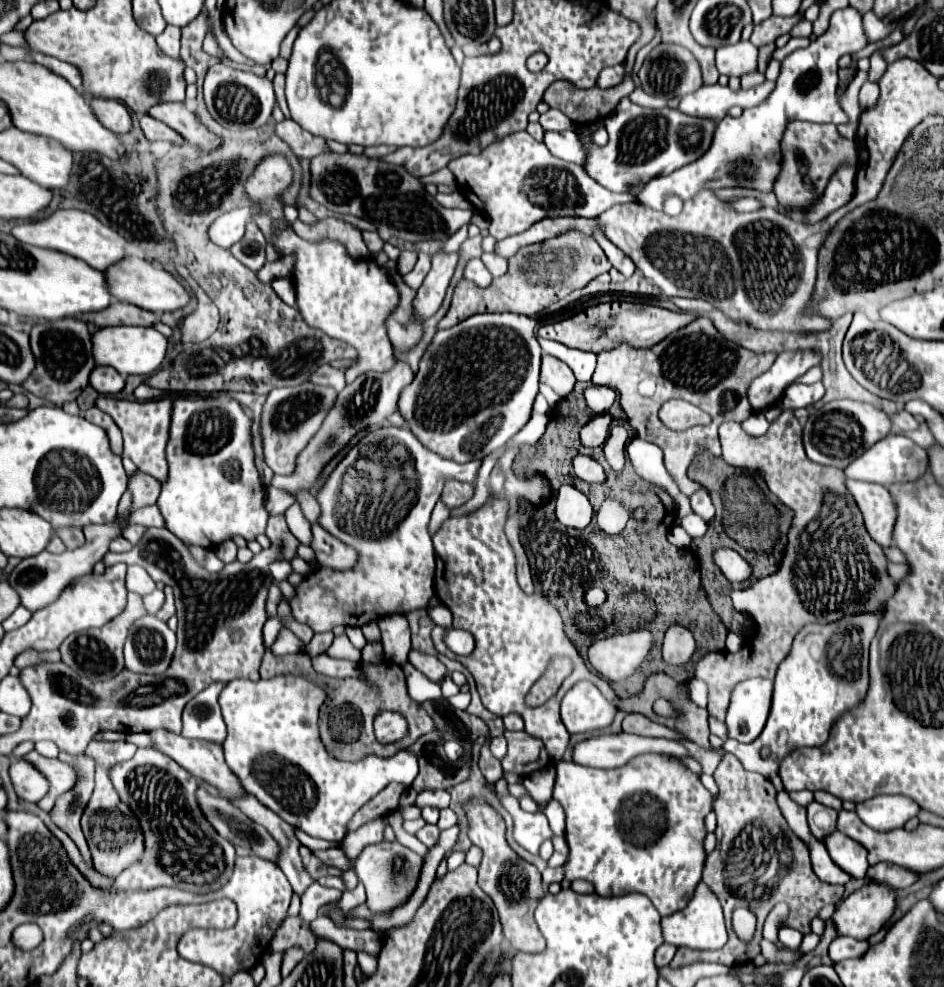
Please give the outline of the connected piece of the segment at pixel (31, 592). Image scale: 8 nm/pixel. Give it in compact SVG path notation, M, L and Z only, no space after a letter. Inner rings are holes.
M118 516L116 520L112 520L110 524L102 524L102 526L86 526L84 534L86 534L86 544L76 548L76 550L66 550L64 554L50 554L50 552L40 552L36 556L24 558L8 576L8 582L12 584L12 588L20 594L22 606L28 608L30 612L36 612L48 604L52 604L60 592L78 576L90 574L92 566L104 558L104 554L108 552L108 542L114 536L122 536L122 530L128 528L128 516Z

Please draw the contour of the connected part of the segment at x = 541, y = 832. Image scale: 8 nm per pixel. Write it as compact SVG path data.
M508 795L500 798L500 804L512 814L514 818L514 838L520 846L524 846L528 852L538 854L538 848L544 840L552 838L552 830L548 826L548 820L542 812L528 814L520 808L518 798Z

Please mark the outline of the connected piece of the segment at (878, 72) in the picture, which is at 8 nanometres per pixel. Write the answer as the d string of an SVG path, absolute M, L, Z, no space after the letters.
M872 54L870 56L870 70L868 70L868 82L878 82L880 78L882 78L882 74L884 74L884 70L886 70L886 62L884 62L884 58L880 56L880 54Z

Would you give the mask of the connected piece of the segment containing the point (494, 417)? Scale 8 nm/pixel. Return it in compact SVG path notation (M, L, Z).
M498 312L474 314L448 330L436 332L424 356L420 358L416 378L400 392L398 402L398 412L404 416L410 432L422 442L422 446L440 454L442 458L470 462L504 448L506 442L526 426L538 394L540 376L540 344L534 334L536 326L536 318Z

